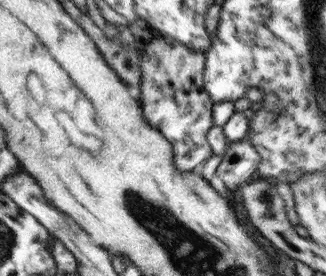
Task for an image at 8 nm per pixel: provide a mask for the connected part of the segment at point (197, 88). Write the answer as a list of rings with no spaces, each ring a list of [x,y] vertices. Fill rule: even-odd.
[[[156,38],[154,42],[148,44],[150,50],[142,52],[140,57],[140,98],[142,112],[144,112],[144,120],[148,122],[148,126],[156,128],[160,134],[164,135],[168,142],[172,143],[175,154],[175,165],[178,170],[192,171],[196,166],[202,166],[214,154],[211,151],[211,146],[207,141],[208,131],[214,127],[212,119],[213,101],[204,87],[204,68],[205,68],[205,53],[192,51],[188,47],[182,45],[181,42],[173,40],[173,38]]]

